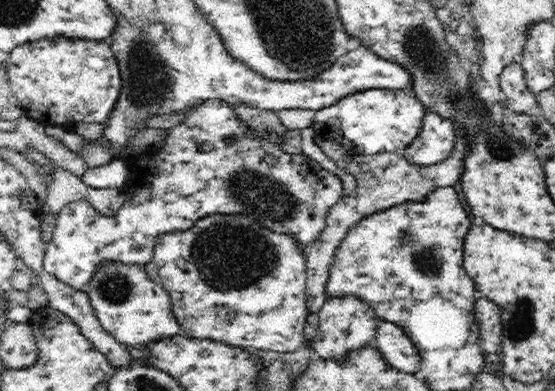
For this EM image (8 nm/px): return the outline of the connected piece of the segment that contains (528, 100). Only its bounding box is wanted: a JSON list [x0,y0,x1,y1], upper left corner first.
[498,58,538,115]

